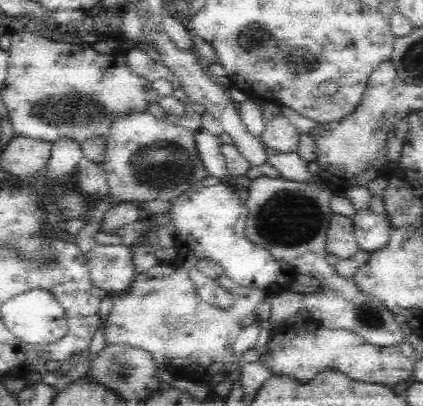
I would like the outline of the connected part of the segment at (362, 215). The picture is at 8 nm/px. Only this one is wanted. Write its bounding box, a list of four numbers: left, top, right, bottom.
[352,208,392,253]

